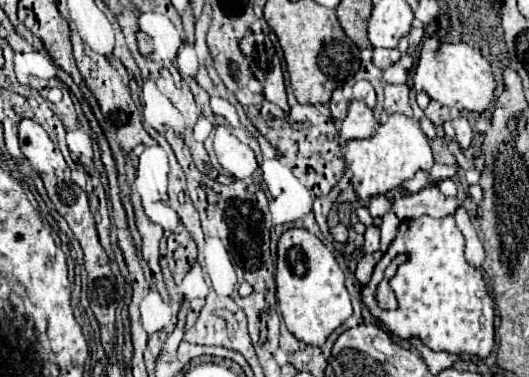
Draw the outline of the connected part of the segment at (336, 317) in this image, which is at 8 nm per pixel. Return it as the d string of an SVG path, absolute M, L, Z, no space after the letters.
M288 229L278 241L276 299L288 331L306 345L322 347L330 333L352 315L342 269L324 243L306 229Z

